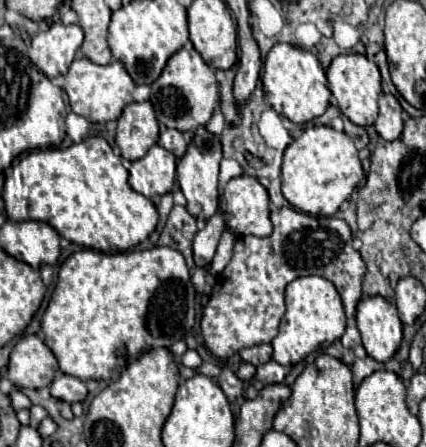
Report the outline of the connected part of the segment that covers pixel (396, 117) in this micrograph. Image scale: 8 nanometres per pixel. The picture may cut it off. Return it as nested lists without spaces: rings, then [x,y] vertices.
[[[380,95],[380,115],[374,123],[374,129],[378,131],[378,135],[386,141],[394,141],[400,137],[402,133],[402,107],[398,103],[398,99],[394,95]]]

